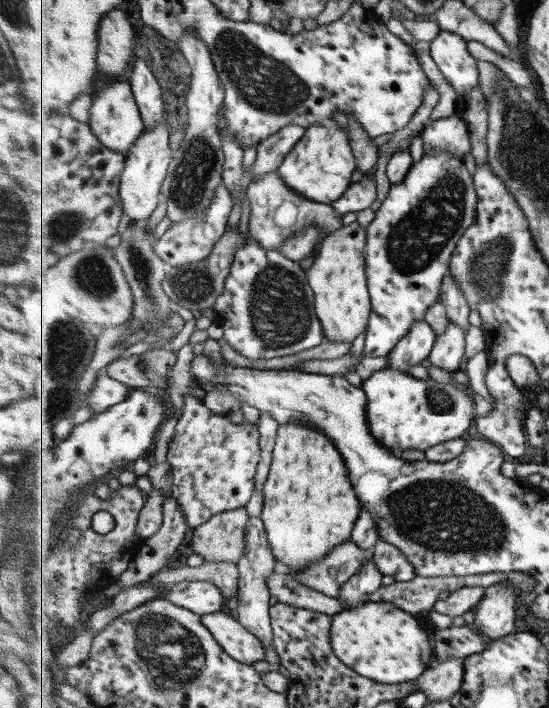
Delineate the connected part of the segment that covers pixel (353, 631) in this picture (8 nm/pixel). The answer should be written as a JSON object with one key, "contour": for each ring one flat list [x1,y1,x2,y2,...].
{"contour":[[387,601,368,602,333,615,331,644,336,656,360,676,381,684,417,681,432,664,431,633,420,617]]}

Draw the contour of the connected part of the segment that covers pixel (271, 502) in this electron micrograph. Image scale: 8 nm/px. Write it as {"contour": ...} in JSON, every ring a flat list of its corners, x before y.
{"contour":[[304,422,281,424,273,458,263,490,264,507,261,517,276,560,286,564,290,574,296,574,325,558,336,546,352,540,351,535,362,506,354,484,350,481,350,472,342,452,320,430]]}

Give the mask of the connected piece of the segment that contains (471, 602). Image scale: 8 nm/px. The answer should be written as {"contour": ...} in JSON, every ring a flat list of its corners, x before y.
{"contour":[[470,586,453,592,449,598,439,600,434,605,434,610,441,614,455,618,463,616,465,612,471,611,477,604,480,604,485,597,486,589,483,586]]}

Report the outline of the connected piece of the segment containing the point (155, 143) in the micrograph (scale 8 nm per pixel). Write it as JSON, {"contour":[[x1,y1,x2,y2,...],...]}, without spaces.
{"contour":[[163,116,159,127,153,129,151,133,145,130,129,151,126,167,122,174,120,195,124,204,124,213,130,220,148,220,159,204,159,196,162,195,163,184,170,170,171,161,174,159,174,151,169,146,169,140,171,138,169,138,169,130,167,130,166,116]]}

